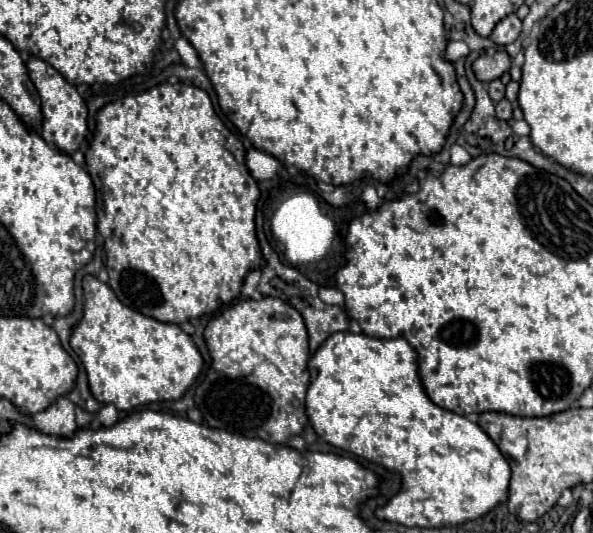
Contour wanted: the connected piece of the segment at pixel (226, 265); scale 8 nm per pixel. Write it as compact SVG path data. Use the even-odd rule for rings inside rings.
M164 83L146 93L128 95L124 99L118 99L116 103L108 103L96 113L94 139L86 151L86 171L90 173L92 183L96 187L96 209L100 215L100 225L106 231L104 233L106 235L106 271L110 275L110 287L126 307L162 323L180 325L184 321L198 319L206 313L218 311L222 305L228 305L230 301L234 301L240 295L244 277L252 269L264 267L264 257L260 253L256 227L254 227L260 189L256 179L250 175L246 167L246 149L242 141L236 139L236 135L222 125L206 91L186 83L176 83L176 85Z

